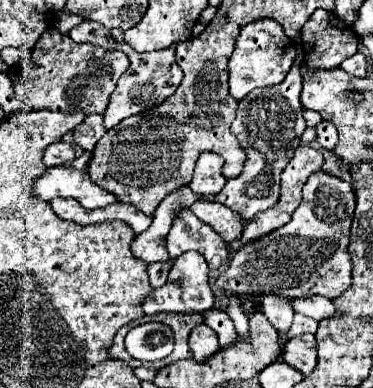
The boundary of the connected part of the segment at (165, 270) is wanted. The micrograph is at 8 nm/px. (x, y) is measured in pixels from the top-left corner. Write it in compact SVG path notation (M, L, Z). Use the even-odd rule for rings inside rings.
M161 262L161 264L149 264L147 268L149 272L149 284L153 288L159 288L167 282L167 274L169 274L169 262Z

